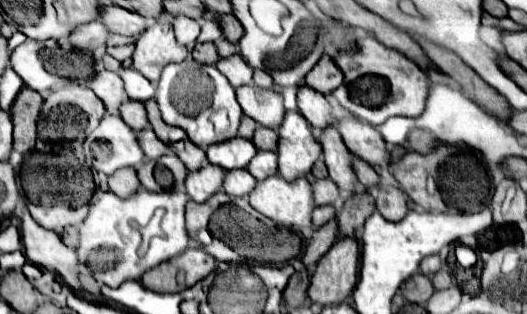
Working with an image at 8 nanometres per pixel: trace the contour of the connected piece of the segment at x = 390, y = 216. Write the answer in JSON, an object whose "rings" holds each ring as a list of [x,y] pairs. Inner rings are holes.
{"rings":[[[380,185],[376,197],[376,209],[388,221],[402,221],[402,217],[406,217],[408,213],[404,191],[392,185]]]}

